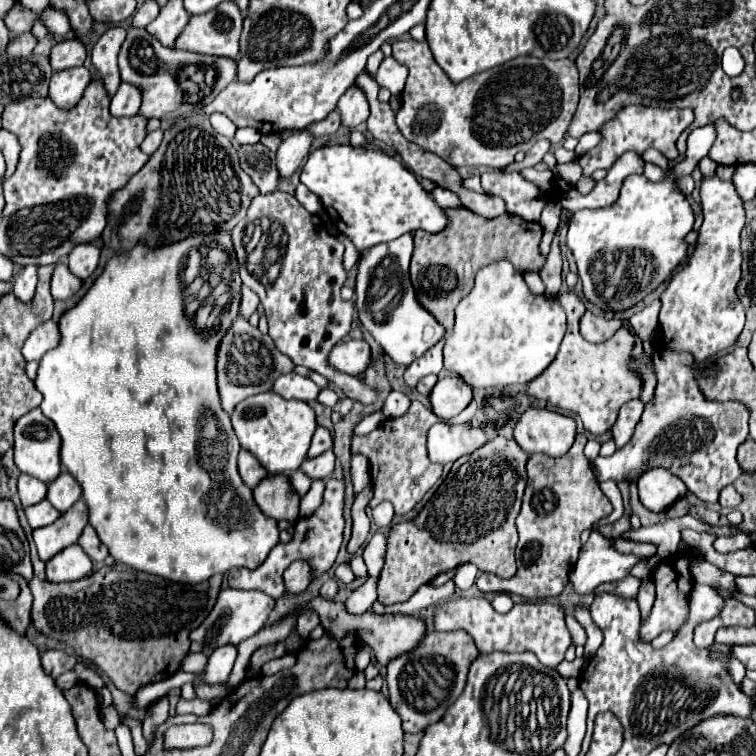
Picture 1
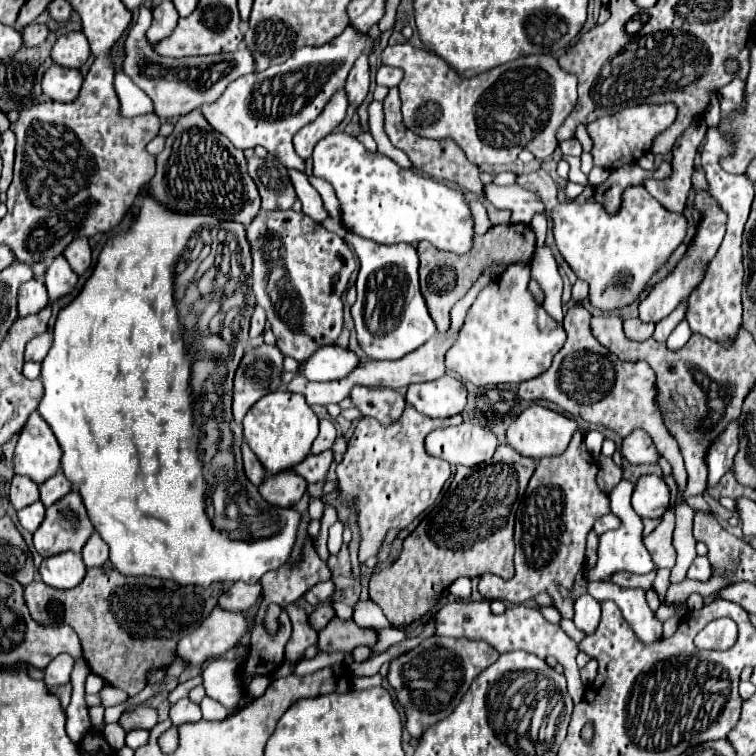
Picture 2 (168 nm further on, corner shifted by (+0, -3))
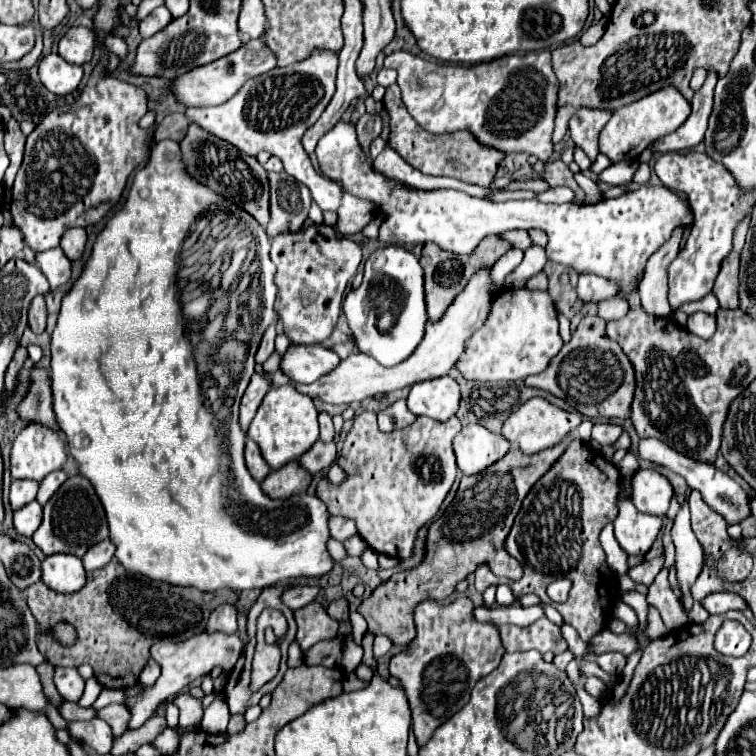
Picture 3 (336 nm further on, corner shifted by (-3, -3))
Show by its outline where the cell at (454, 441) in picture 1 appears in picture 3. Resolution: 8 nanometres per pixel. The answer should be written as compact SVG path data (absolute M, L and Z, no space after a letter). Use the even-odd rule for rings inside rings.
M478 423L462 427L452 445L458 469L464 475L484 471L484 467L502 459L510 449L510 443L502 435L496 435Z

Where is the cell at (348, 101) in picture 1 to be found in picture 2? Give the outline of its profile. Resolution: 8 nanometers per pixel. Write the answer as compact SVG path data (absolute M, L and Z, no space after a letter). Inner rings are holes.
M363 53L359 55L359 59L355 61L353 69L347 75L345 89L347 89L349 103L359 107L369 93L369 85L371 85L371 67L369 67L369 57Z

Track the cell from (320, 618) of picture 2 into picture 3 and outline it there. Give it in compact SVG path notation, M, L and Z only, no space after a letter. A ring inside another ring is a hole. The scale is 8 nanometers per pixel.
M346 599L332 601L326 611L328 611L328 615L330 615L332 619L336 619L338 623L342 623L342 619L346 619L346 615L348 615L348 601L346 601Z

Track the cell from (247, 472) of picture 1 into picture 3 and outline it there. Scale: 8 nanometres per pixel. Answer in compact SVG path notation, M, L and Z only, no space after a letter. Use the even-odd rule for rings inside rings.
M252 439L246 441L246 451L244 451L244 455L246 455L248 471L252 473L252 477L254 477L258 483L262 483L262 481L266 479L266 475L270 473L270 467L268 467L268 463L264 461L264 457L260 455L260 449L256 447L256 443L254 443Z

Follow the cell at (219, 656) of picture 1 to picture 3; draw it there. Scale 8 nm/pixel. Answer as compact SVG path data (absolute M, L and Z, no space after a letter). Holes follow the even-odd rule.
M218 691L214 701L206 707L200 727L208 733L224 733L226 725L228 725L228 717L230 717L230 711L228 711L228 703L224 699L224 691Z

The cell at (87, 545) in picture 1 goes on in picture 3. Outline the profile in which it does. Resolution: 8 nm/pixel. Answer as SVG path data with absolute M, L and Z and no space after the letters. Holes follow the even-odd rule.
M104 539L104 541L92 545L86 551L86 555L82 557L82 561L84 561L86 571L96 571L96 569L104 567L112 557L114 557L114 545L108 539Z

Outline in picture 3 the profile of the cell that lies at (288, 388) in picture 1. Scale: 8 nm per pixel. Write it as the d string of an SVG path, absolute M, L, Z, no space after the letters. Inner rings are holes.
M488 269L478 271L468 281L464 291L456 297L456 301L448 307L444 317L436 323L428 323L426 335L424 335L420 347L416 347L416 351L404 363L398 363L394 367L382 367L376 359L372 359L364 353L354 353L348 359L344 359L340 363L340 367L336 367L336 371L324 375L322 379L318 379L310 385L296 385L296 389L300 393L310 395L312 399L320 399L324 403L350 405L354 401L362 401L362 399L368 399L368 397L378 395L378 393L390 393L394 389L410 387L410 385L420 383L420 381L430 381L430 379L448 375L448 371L454 367L456 359L460 357L460 351L464 349L464 341L478 327L482 327L482 323L488 315L490 301L494 299L492 293L494 293L494 287L488 281Z

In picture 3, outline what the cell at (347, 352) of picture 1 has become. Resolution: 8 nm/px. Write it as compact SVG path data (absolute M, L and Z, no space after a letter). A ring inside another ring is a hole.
M290 345L280 367L296 383L314 383L340 365L334 349L324 345Z

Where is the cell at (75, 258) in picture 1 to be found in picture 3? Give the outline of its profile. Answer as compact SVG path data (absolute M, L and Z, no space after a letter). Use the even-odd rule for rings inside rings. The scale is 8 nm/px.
M76 227L72 231L66 231L60 247L70 261L80 259L84 255L84 247L86 247L86 231L80 229L80 227Z

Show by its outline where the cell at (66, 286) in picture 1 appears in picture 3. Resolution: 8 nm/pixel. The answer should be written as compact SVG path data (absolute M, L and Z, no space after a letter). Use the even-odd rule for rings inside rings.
M56 247L52 251L42 251L40 255L36 255L36 263L42 269L42 273L46 275L50 289L58 289L72 277L72 261L64 255L64 251L60 247Z

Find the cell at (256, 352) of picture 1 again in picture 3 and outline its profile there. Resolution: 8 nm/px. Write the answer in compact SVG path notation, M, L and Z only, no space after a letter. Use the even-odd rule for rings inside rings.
M258 371L252 375L246 391L244 391L244 397L242 397L242 403L240 403L240 427L244 431L248 431L248 425L250 421L254 419L254 413L258 409L258 405L262 403L264 395L268 393L268 389L272 387L270 375L266 371Z

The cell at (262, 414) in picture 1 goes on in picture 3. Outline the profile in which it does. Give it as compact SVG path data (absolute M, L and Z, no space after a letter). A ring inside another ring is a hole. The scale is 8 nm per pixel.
M282 385L270 389L258 407L258 413L248 429L248 437L254 439L272 469L280 469L292 459L300 459L318 441L318 411L308 395L302 395L294 385Z

